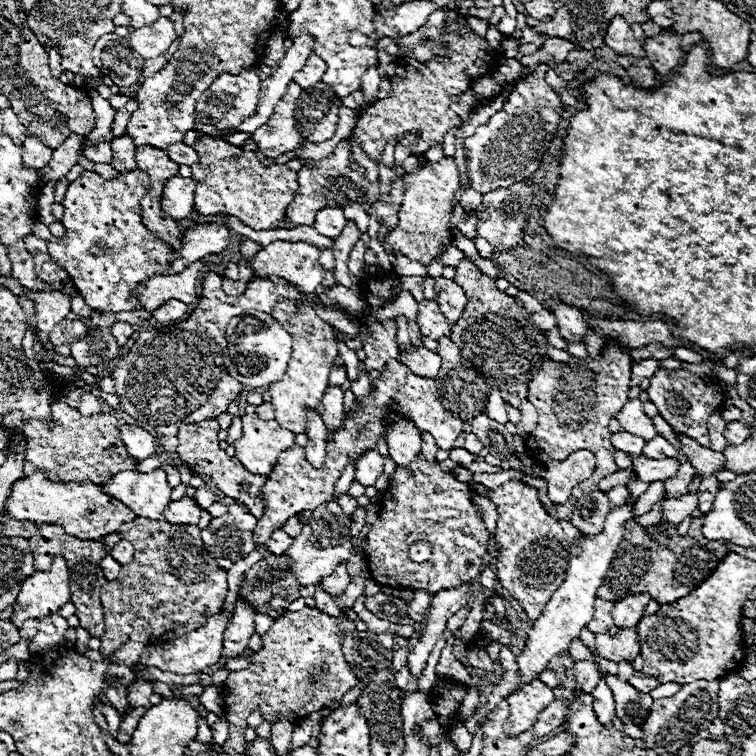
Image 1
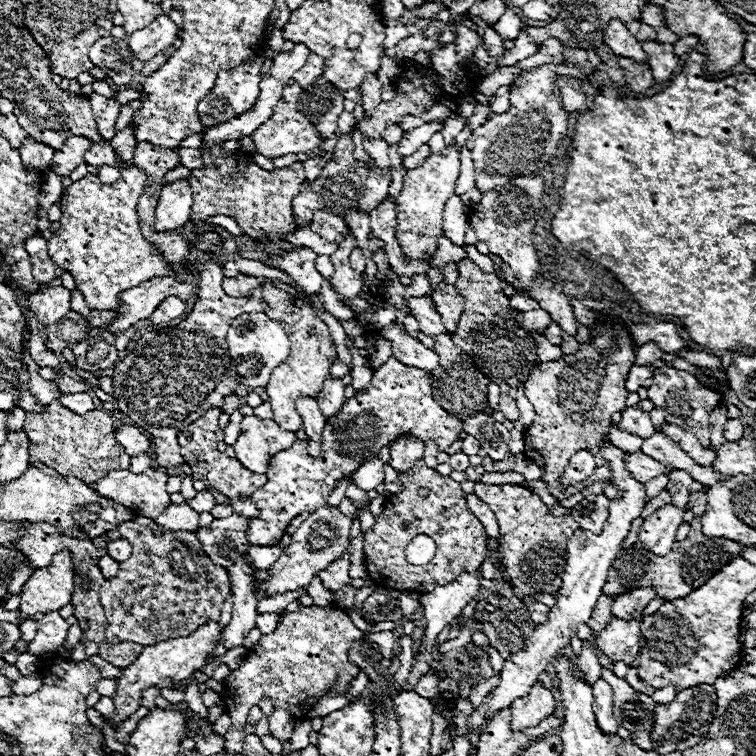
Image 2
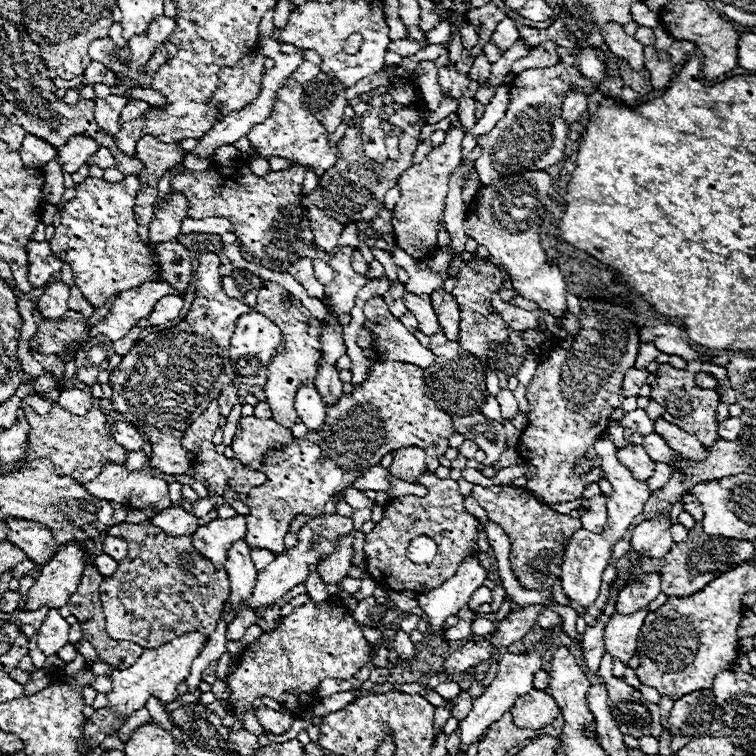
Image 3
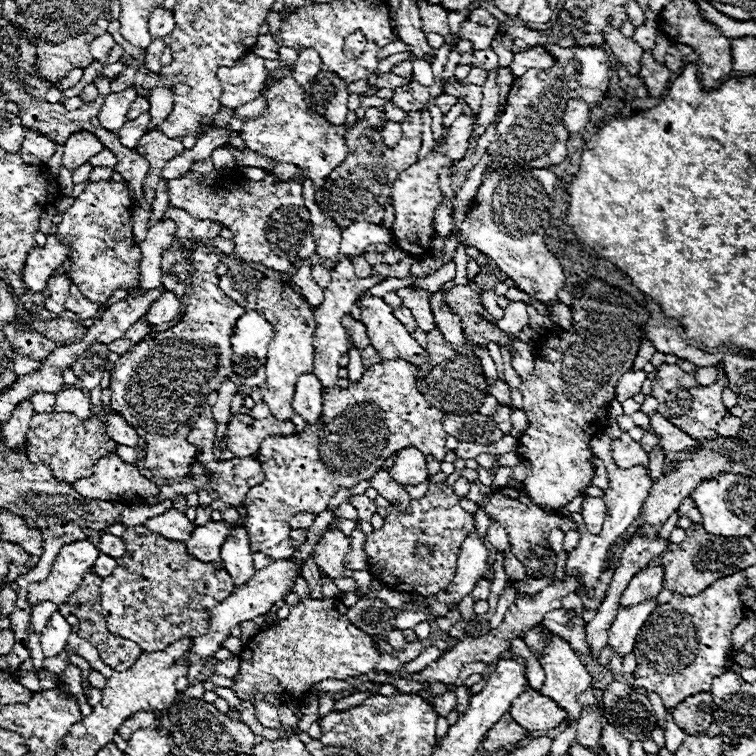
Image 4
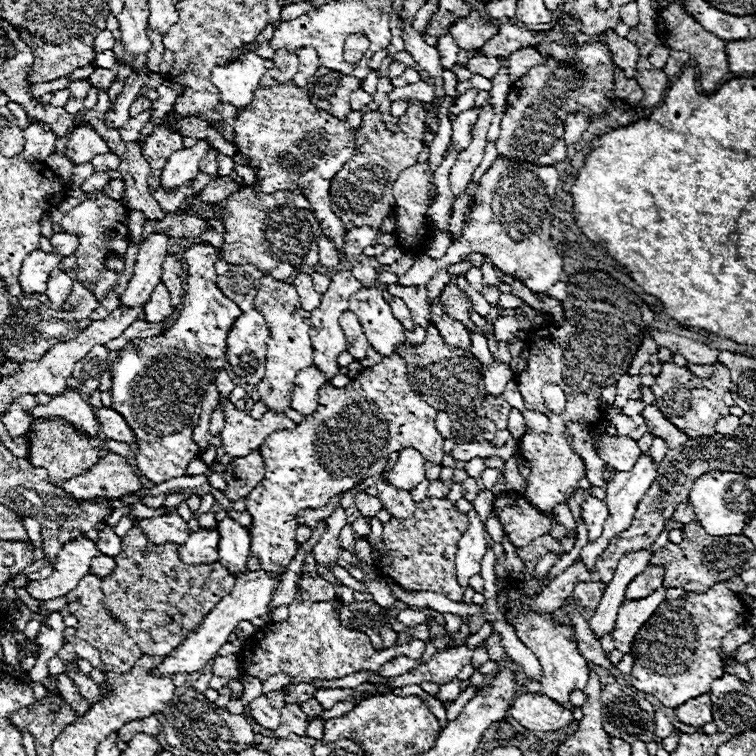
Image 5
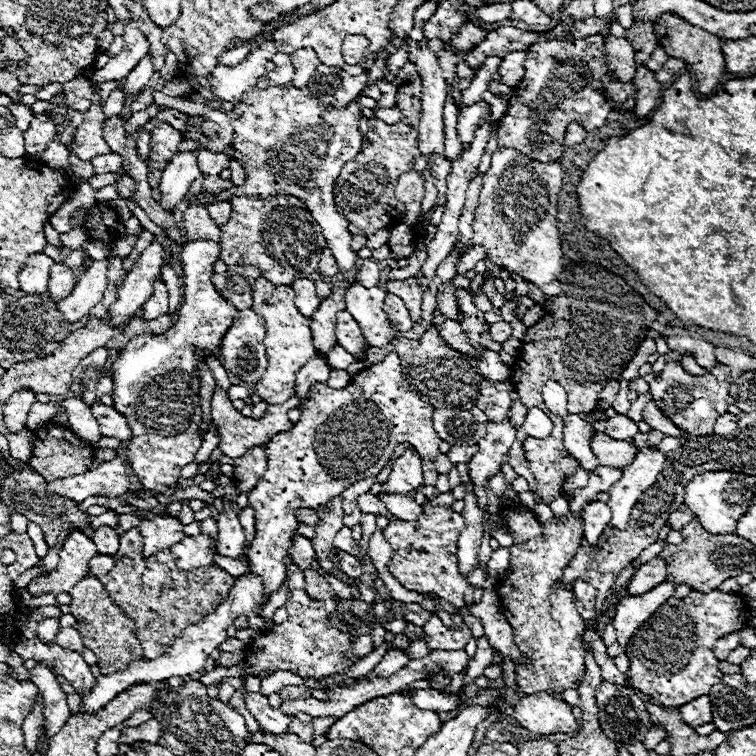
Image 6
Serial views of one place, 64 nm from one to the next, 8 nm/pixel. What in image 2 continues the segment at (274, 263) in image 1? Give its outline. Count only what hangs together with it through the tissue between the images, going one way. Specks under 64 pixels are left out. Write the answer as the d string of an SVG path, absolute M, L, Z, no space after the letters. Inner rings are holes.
M302 248L302 250L294 250L294 252L284 252L282 256L276 256L276 254L270 256L268 266L280 268L282 272L290 274L292 280L298 286L302 286L306 294L320 294L324 278L314 268L316 256L318 254L312 252L310 248Z

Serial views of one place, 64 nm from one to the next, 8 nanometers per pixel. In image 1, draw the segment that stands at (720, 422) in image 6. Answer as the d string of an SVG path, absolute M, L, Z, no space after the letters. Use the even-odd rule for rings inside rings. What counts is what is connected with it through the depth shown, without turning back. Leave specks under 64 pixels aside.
M734 420L734 422L726 424L724 436L726 436L728 444L742 444L748 438L748 428L740 420Z

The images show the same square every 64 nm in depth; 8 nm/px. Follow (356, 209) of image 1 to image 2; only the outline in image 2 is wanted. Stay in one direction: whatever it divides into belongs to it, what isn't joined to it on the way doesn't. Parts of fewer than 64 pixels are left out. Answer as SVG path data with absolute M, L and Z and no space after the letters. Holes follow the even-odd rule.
M354 210L344 220L346 220L348 228L352 230L352 234L356 236L356 244L358 246L368 244L368 236L370 236L370 220L368 220L368 216L364 212L360 212L360 210Z

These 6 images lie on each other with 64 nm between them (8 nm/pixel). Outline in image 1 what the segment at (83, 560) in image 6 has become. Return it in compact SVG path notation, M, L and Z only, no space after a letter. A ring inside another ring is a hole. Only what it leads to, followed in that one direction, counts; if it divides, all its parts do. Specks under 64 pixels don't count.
M56 556L48 570L36 570L22 582L10 622L16 628L22 628L28 618L56 614L66 602L70 602L70 596L70 570L66 558Z

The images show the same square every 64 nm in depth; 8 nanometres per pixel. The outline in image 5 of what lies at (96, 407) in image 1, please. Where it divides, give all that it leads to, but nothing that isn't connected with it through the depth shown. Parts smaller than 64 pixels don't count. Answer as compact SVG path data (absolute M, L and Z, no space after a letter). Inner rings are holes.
M66 390L64 394L50 400L50 404L42 406L36 404L32 410L32 420L36 418L66 418L76 430L98 436L98 420L94 416L94 408L88 404L88 400L78 390Z

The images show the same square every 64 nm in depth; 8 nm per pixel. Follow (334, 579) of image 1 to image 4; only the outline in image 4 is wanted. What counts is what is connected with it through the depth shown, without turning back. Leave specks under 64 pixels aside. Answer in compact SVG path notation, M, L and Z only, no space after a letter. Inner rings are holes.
M332 528L324 534L322 542L314 548L312 558L326 576L340 578L340 574L346 570L344 556L348 550L350 550L350 540L338 528Z

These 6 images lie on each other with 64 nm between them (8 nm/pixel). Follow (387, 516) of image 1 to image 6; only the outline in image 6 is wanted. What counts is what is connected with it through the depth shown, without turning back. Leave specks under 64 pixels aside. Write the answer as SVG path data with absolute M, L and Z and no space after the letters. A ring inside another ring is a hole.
M432 502L422 504L422 516L418 522L404 522L404 520L390 520L384 528L384 538L394 548L394 558L388 562L390 574L406 588L414 592L434 592L442 600L450 602L456 608L462 608L464 592L468 588L468 578L460 574L458 568L458 536L464 528L464 520L458 512L448 510L446 506L438 506Z

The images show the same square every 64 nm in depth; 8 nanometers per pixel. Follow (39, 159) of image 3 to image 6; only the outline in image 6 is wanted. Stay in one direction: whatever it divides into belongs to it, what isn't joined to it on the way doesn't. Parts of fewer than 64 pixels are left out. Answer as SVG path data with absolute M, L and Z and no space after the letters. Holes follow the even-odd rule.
M34 114L30 128L24 132L24 142L26 142L26 156L40 156L46 150L48 142L56 134L56 126L50 118L44 114Z

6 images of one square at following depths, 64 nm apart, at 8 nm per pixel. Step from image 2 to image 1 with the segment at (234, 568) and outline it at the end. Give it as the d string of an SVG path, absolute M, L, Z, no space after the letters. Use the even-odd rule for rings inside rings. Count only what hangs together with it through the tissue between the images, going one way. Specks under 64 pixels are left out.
M240 600L232 612L232 620L224 630L224 652L222 656L240 656L248 648L248 638L254 632L254 608L250 602Z

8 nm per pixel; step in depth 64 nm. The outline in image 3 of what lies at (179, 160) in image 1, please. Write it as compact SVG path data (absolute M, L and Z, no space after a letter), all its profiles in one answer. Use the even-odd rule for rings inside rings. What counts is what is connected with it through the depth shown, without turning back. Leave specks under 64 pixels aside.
M186 154L186 158L184 158L184 168L194 170L194 172L204 172L204 170L208 170L208 168L210 168L210 160Z

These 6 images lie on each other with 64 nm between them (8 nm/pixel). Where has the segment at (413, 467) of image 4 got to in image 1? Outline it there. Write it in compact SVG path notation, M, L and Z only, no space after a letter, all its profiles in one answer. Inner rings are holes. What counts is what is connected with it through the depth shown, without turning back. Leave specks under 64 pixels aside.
M396 418L394 424L390 424L390 432L386 434L386 444L390 448L390 458L396 462L396 466L408 466L420 454L422 438L414 424Z

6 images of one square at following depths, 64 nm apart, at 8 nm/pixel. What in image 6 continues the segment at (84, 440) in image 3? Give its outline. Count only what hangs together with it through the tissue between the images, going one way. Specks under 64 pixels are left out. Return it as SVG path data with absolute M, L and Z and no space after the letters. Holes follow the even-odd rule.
M46 426L34 434L34 450L30 458L30 466L44 476L46 482L58 480L58 478L68 478L76 474L84 474L90 470L94 458L94 448L80 440L76 434L72 434L68 428L62 426Z

